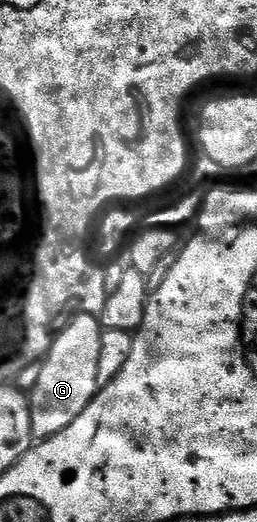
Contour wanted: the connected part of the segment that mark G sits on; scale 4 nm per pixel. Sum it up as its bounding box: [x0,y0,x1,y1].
[29,311,104,438]

